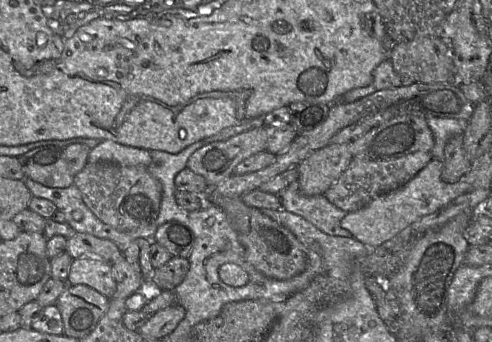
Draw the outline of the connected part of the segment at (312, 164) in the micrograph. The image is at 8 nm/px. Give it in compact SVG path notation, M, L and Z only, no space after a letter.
M330 144L311 153L297 167L297 188L305 195L324 195L353 159L349 144Z

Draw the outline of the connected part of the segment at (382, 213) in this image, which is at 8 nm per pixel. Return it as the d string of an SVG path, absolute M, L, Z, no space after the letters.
M433 158L418 174L400 188L380 195L359 210L348 212L341 220L341 226L360 242L369 247L378 247L401 231L445 206L458 196L470 191L472 186L460 179L448 183L442 179L443 162Z

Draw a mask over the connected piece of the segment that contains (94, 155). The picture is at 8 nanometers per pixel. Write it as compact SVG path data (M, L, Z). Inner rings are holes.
M103 140L88 154L88 163L109 162L122 166L145 166L151 163L150 152L146 149L131 147Z

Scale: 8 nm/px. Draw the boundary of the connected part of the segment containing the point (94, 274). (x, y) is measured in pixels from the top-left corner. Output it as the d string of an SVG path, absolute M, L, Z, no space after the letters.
M96 257L73 259L67 285L86 285L111 299L116 291L116 280L111 264Z

